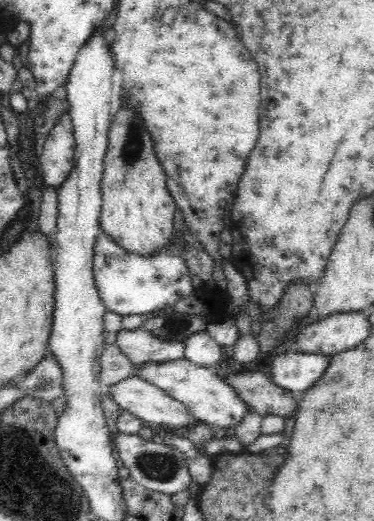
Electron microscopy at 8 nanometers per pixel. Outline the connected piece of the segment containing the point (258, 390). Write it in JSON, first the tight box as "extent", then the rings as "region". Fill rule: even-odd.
{"extent":[224,371,296,418],"region":[[[232,371],[224,381],[251,411],[263,416],[275,414],[283,418],[294,414],[296,402],[289,396],[290,392],[275,386],[260,371]]]}

